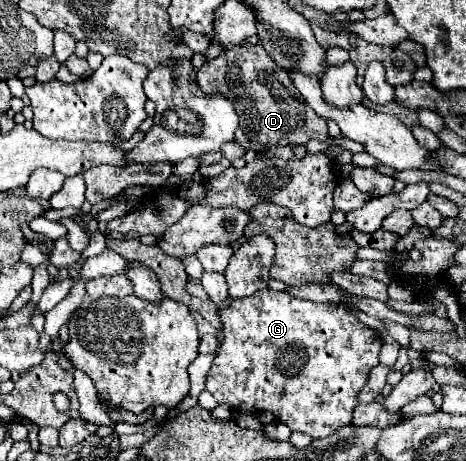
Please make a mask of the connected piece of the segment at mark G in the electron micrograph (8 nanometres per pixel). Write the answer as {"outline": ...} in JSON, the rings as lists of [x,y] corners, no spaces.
{"outline":[[[262,289],[252,297],[234,301],[222,311],[224,341],[208,371],[206,389],[218,403],[226,403],[240,413],[270,411],[292,431],[322,439],[352,423],[358,393],[368,383],[370,371],[378,365],[380,337],[374,329],[360,323],[352,313],[328,303],[294,299],[284,291]]]}

